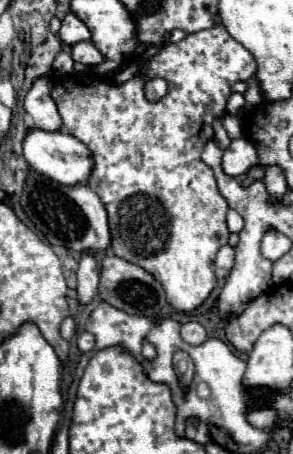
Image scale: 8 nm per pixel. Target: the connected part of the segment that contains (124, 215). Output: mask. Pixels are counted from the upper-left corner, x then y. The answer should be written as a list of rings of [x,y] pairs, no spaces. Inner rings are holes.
[[[215,24],[209,30],[185,36],[181,42],[167,44],[149,60],[145,72],[123,84],[99,80],[91,72],[73,72],[65,74],[65,78],[53,78],[53,100],[57,102],[65,132],[73,134],[91,150],[95,168],[89,178],[89,188],[97,192],[107,208],[113,254],[153,274],[163,284],[169,304],[181,312],[195,310],[215,288],[213,260],[229,238],[229,228],[225,224],[229,206],[217,190],[213,170],[201,160],[201,152],[205,144],[215,138],[213,122],[227,114],[231,86],[237,80],[253,78],[255,72],[257,64],[253,54],[231,38],[223,24]],[[149,78],[167,80],[169,90],[165,98],[157,102],[145,98],[145,82],[149,82]]]

